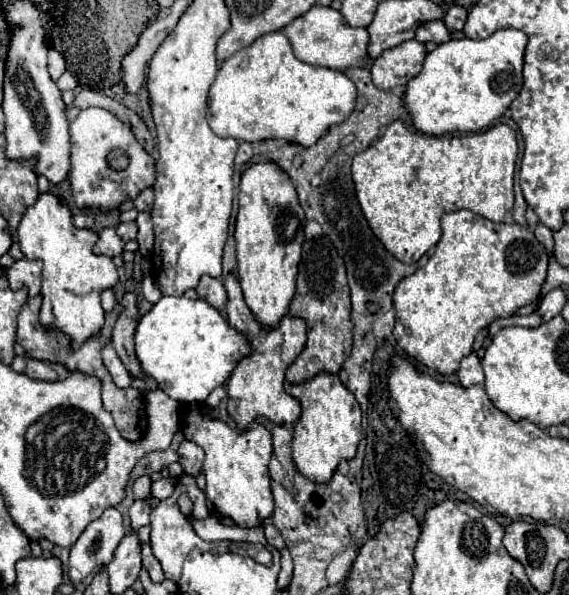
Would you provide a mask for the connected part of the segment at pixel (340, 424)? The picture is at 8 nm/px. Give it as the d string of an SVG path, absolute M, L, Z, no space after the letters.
M319 373L311 381L289 385L285 391L301 405L301 419L293 425L291 455L297 471L315 481L329 483L341 459L353 459L361 441L361 409L353 393L339 381L337 375Z

